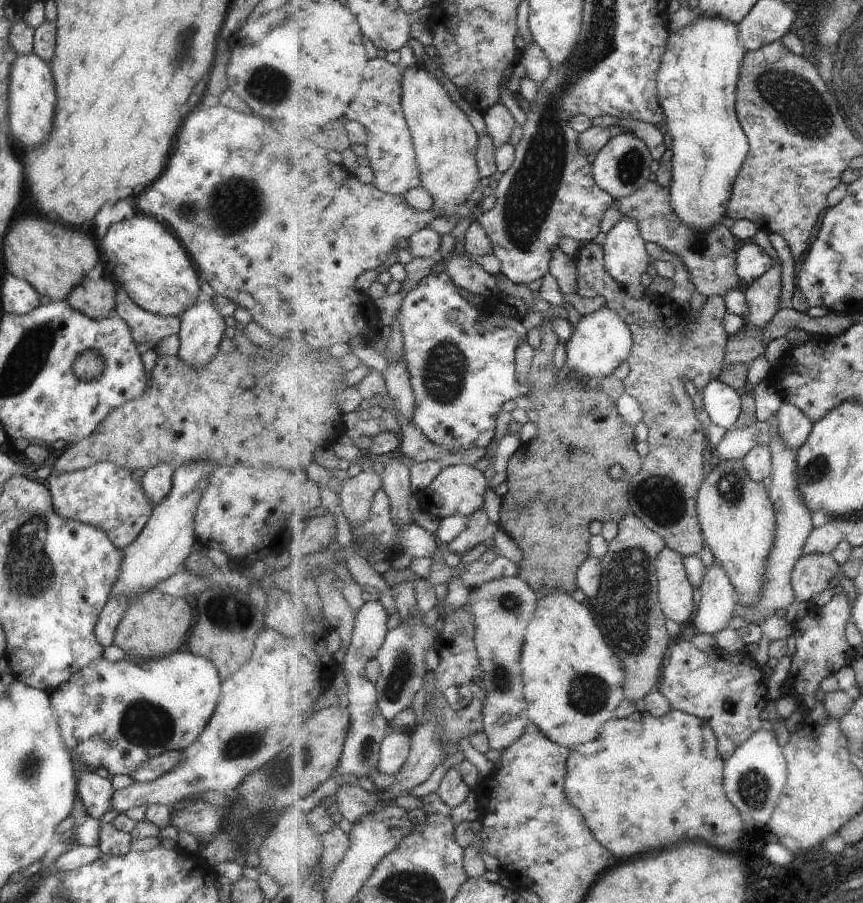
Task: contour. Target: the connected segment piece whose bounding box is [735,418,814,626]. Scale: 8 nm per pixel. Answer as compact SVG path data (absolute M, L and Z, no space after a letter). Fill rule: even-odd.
M776 418L769 423L769 426L772 432L770 444L772 450L772 482L769 484L768 490L774 502L778 533L768 562L768 575L760 606L757 609L739 606L739 610L735 614L735 616L743 617L758 626L761 619L766 620L767 617L774 615L775 610L789 608L795 602L796 594L792 572L799 559L804 555L805 543L814 529L813 518L811 518L813 513L807 508L798 487L797 451L787 448L786 444L782 442L781 437L778 435L778 420Z

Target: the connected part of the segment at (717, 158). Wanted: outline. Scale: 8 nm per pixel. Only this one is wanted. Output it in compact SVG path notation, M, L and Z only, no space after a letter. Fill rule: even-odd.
M698 12L698 19L691 26L670 33L668 49L658 72L658 99L666 116L674 154L670 186L672 206L684 223L699 231L709 231L725 218L736 178L750 153L750 139L739 122L736 109L745 56L737 23Z

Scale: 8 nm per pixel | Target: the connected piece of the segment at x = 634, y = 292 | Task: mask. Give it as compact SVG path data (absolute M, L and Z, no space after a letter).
M623 216L607 233L603 245L607 272L622 284L623 288L635 298L649 293L649 288L642 283L642 276L653 262L645 248L646 240L641 234L638 222L631 217Z

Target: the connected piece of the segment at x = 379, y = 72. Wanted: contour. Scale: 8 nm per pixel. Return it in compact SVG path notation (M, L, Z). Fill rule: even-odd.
M378 57L367 61L358 97L355 102L351 103L350 111L347 113L349 120L360 122L367 129L366 155L374 174L374 184L383 192L394 195L404 195L408 190L422 186L414 140L402 105L402 80L402 70L398 65Z

